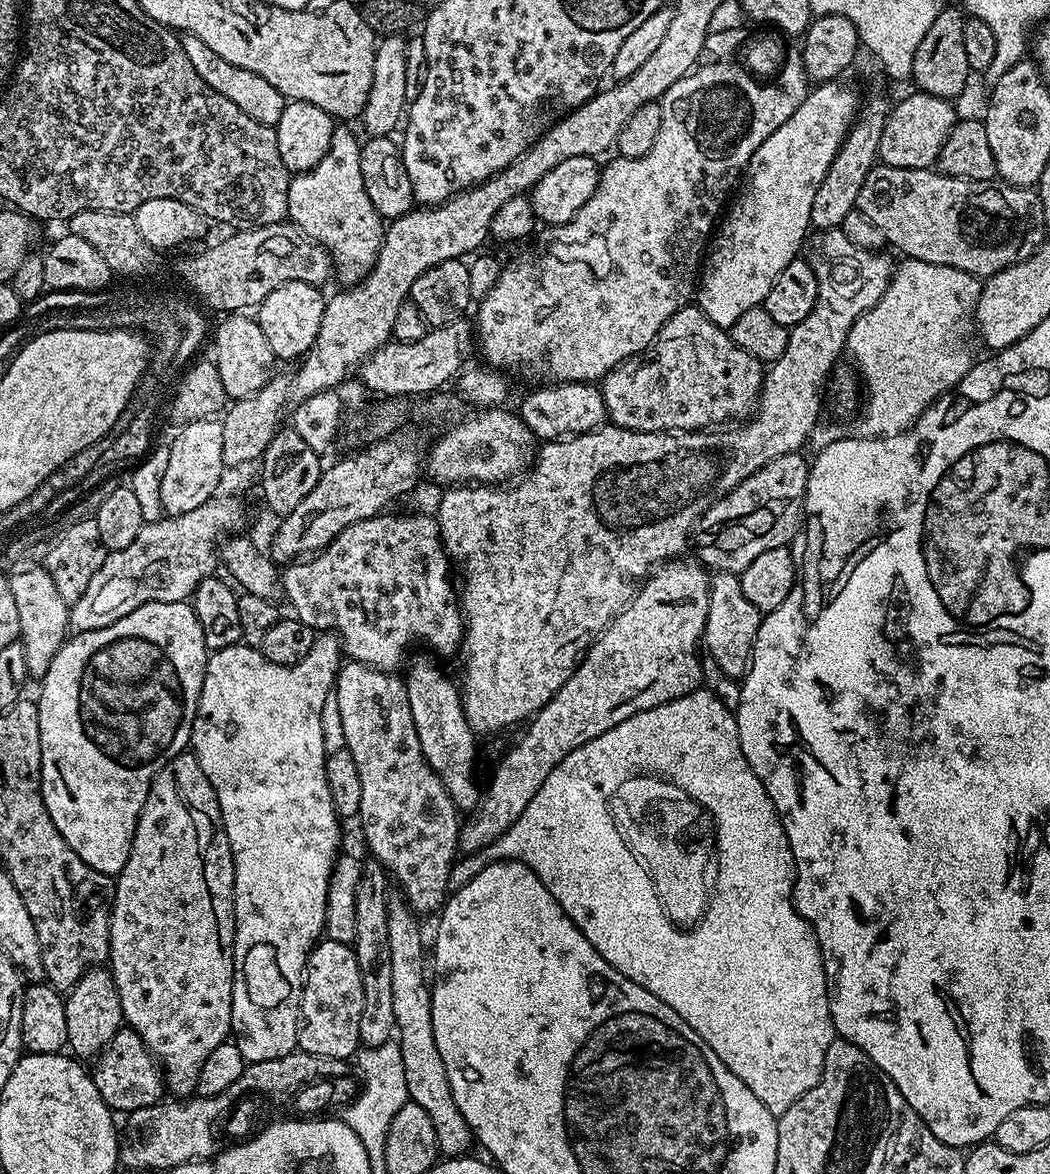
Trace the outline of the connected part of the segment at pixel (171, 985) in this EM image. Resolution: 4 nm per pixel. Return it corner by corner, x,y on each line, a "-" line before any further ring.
185,750
175,756
152,780
146,802
140,811
136,823
136,833
132,835
130,854
126,858
126,866
115,877
114,891
110,901
108,914
108,957
112,980
118,990
118,998
122,1002
124,1024
136,1032
145,1047
158,1061
162,1069
162,1084
176,1096
188,1098
195,1093
198,1086
198,1073
202,1070
202,1062
214,1051
214,1046
225,1043
232,1030
232,947
236,933
236,913
234,911
234,862
232,848
228,844
228,835
224,833
224,824
220,820
220,808
216,804
216,791
210,786
210,778
202,770
195,752

